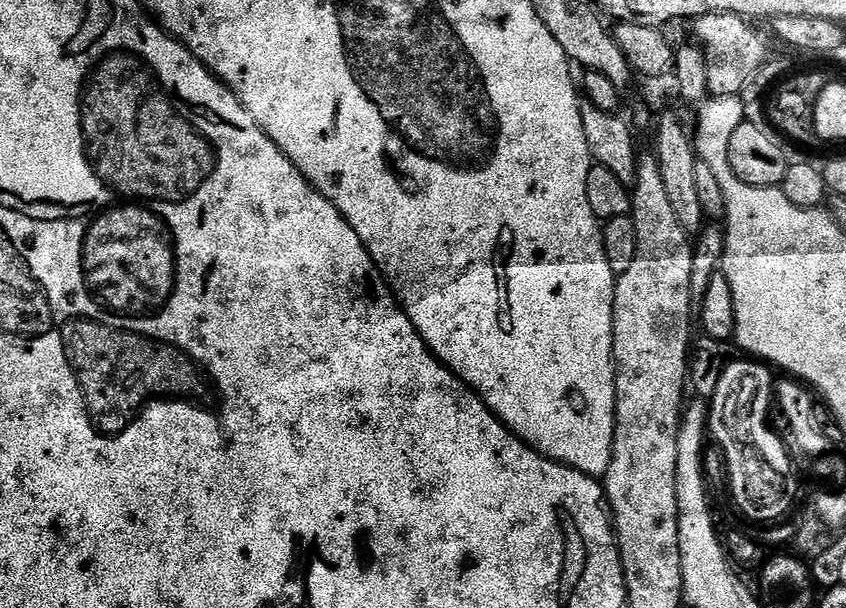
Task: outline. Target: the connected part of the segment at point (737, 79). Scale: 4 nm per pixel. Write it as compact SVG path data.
M733 12L726 14L706 14L697 16L695 39L704 50L706 58L706 74L708 75L708 91L712 96L739 96L750 82L750 78L769 59L768 44L759 32L755 23L745 17L735 16Z

